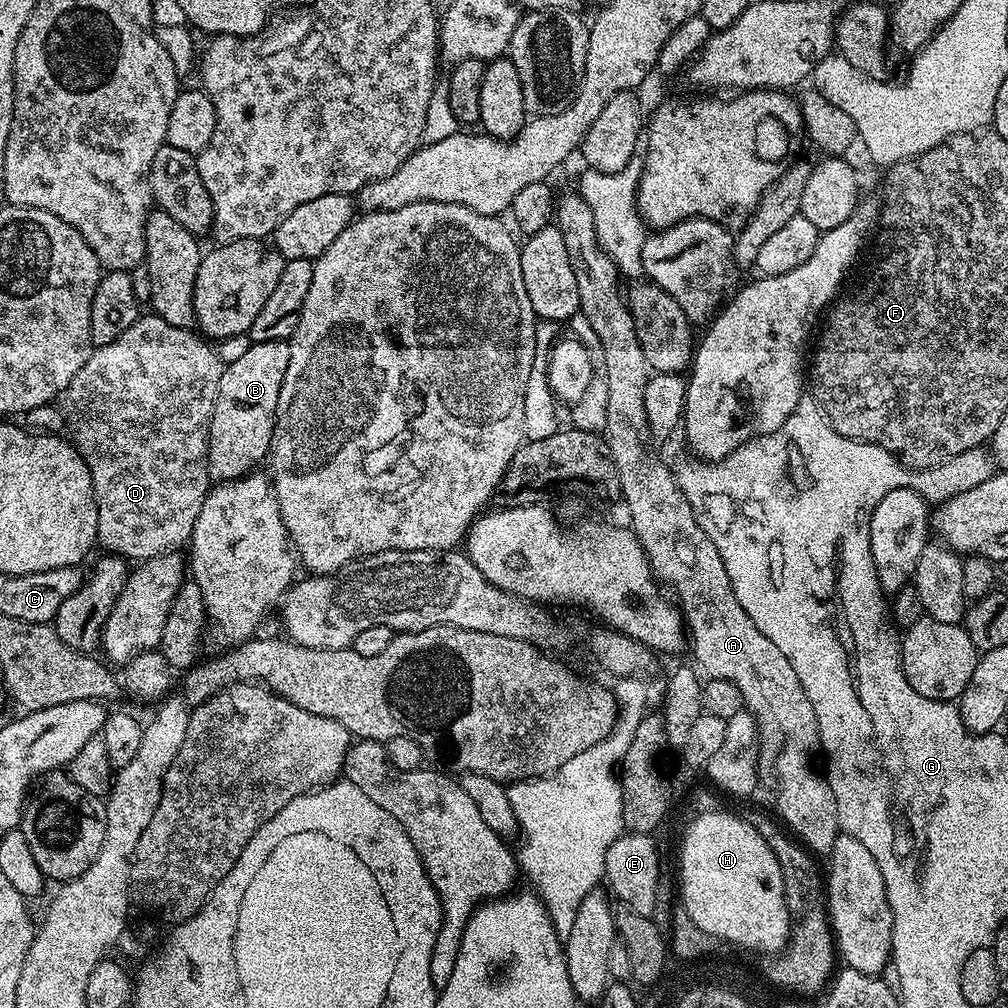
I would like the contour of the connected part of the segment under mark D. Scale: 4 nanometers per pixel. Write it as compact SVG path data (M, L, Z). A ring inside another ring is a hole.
M142 314L136 319L134 326L130 326L130 330L126 330L121 336L114 338L114 342L93 347L90 358L86 358L86 366L82 366L82 370L78 370L78 374L74 374L74 378L64 389L62 411L66 421L66 432L70 437L70 442L78 450L78 454L84 459L90 470L96 509L98 510L96 544L99 547L104 547L105 553L123 556L129 562L143 562L155 556L161 556L163 552L183 549L183 544L185 547L191 541L194 522L198 522L198 510L202 510L202 502L210 491L208 427L214 410L214 398L218 394L218 382L222 378L224 370L225 365L221 361L219 351L207 339L201 338L195 331L170 326L170 322L166 322L158 315Z

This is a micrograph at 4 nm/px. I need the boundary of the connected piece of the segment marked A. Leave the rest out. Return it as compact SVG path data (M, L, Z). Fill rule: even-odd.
M579 194L564 197L561 195L556 202L554 224L560 229L562 238L566 238L570 266L574 266L574 279L578 282L580 299L579 315L584 316L589 330L596 335L596 340L600 343L600 356L604 359L602 371L606 374L607 387L606 426L602 435L610 446L614 466L618 470L622 504L628 507L628 516L632 519L630 521L632 533L642 546L648 565L652 567L653 576L671 593L680 609L680 615L684 618L686 640L690 648L692 644L692 656L696 659L695 667L709 680L732 682L738 688L738 694L742 694L746 711L756 719L760 746L759 783L763 787L764 784L768 787L768 792L776 803L775 815L783 821L787 831L807 848L809 853L831 853L840 832L840 823L836 817L834 794L830 790L825 773L821 769L820 772L816 769L816 752L818 756L820 735L818 722L814 718L814 706L810 706L810 698L806 698L806 690L802 690L802 682L798 682L798 674L794 674L794 666L790 666L786 654L782 654L782 650L778 650L778 646L774 646L774 642L770 642L770 638L766 638L766 634L762 634L762 630L754 626L750 614L742 610L742 602L738 602L734 594L732 583L718 554L718 546L714 546L714 542L698 526L694 510L686 494L682 494L673 469L671 472L648 449L650 437L644 401L650 369L646 362L646 354L642 354L642 346L636 337L634 318L622 295L621 274L616 269L616 263L601 250L599 242L596 241L594 215L590 207Z

